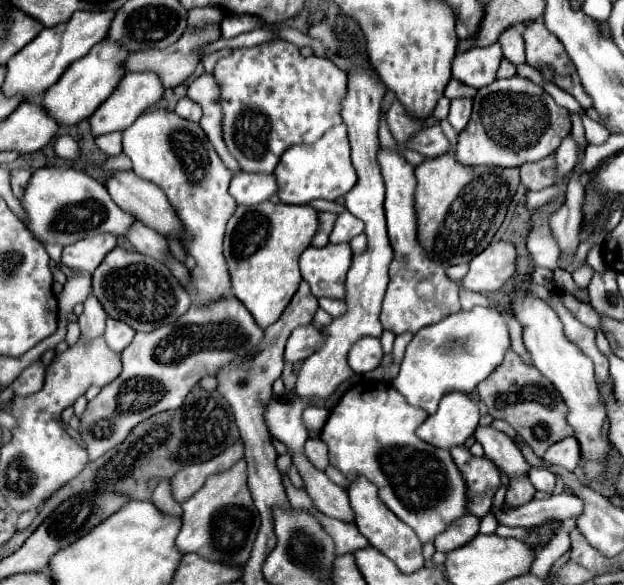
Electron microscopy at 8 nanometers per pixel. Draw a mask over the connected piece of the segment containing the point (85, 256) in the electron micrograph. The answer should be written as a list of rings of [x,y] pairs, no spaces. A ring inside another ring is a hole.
[[[102,233],[96,237],[82,239],[74,245],[64,247],[62,251],[62,263],[72,269],[88,269],[90,273],[102,263],[106,253],[110,253],[116,247],[116,235]]]

